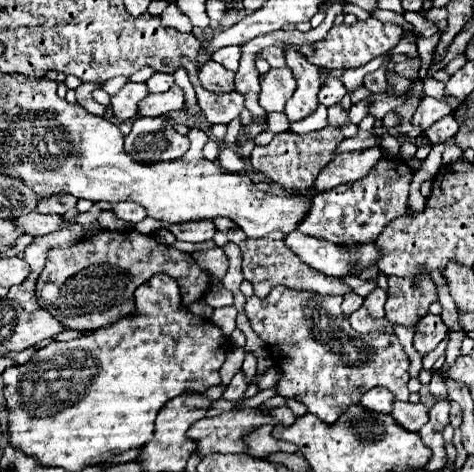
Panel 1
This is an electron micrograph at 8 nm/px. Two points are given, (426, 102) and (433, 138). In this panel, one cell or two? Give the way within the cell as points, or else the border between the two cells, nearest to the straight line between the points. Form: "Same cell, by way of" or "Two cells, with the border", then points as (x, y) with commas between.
Two cells, with the border (424, 132), (430, 126), (432, 126), (432, 124), (438, 122), (438, 120), (445, 118), (446, 116), (448, 116), (448, 114), (453, 114)

